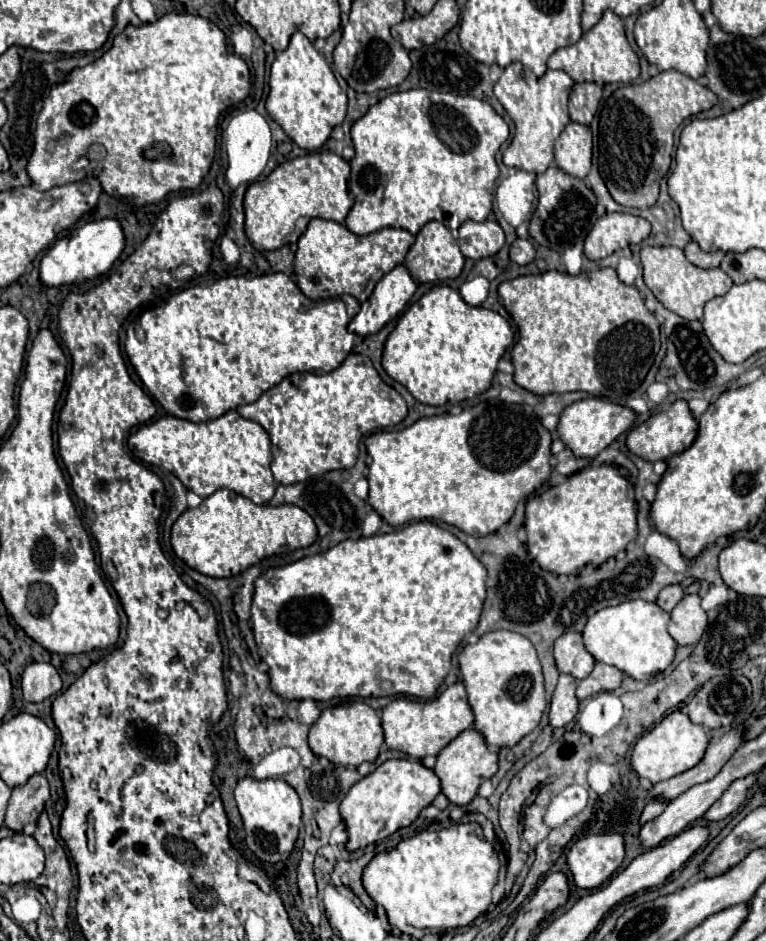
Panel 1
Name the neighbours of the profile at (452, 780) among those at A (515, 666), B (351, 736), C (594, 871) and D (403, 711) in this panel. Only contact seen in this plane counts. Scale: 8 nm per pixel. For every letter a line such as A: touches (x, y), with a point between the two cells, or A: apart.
A: touches (484, 738)
B: apart
C: apart
D: touches (453, 739)

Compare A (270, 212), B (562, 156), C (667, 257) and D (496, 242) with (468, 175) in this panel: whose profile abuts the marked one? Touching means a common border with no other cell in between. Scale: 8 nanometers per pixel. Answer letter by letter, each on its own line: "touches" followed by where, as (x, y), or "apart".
A: touches (349, 190)
B: apart
C: apart
D: touches (470, 219)

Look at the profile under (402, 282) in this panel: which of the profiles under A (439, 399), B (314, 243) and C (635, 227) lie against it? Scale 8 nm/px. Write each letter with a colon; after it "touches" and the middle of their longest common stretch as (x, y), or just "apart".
A: touches (402, 310)
B: touches (378, 281)
C: apart

